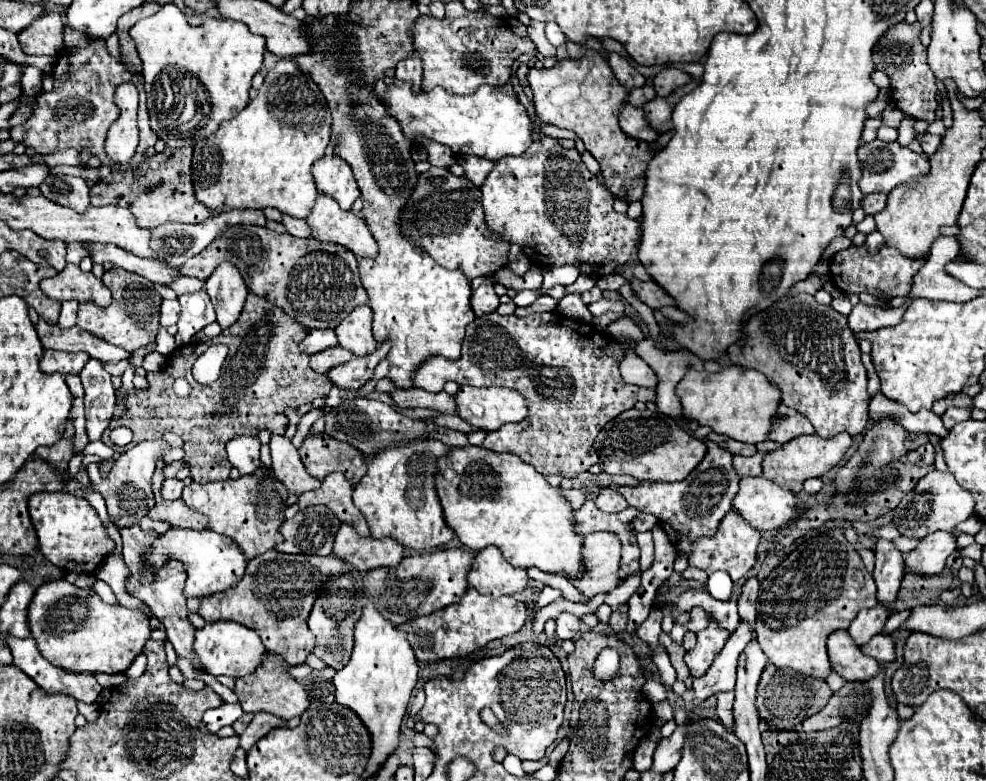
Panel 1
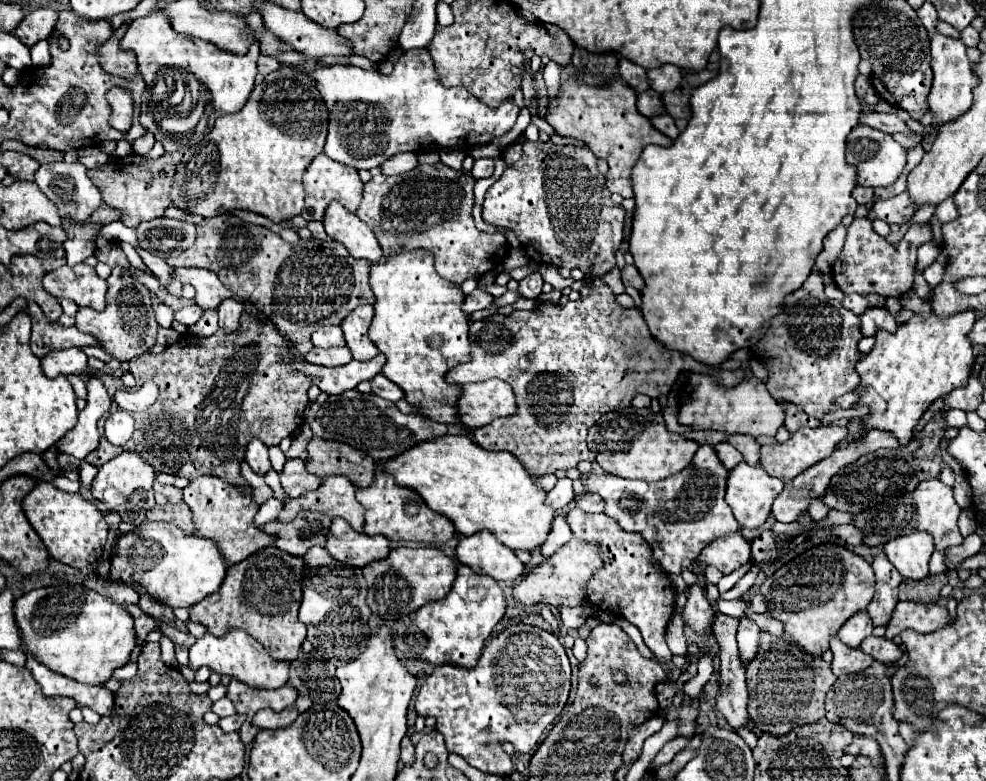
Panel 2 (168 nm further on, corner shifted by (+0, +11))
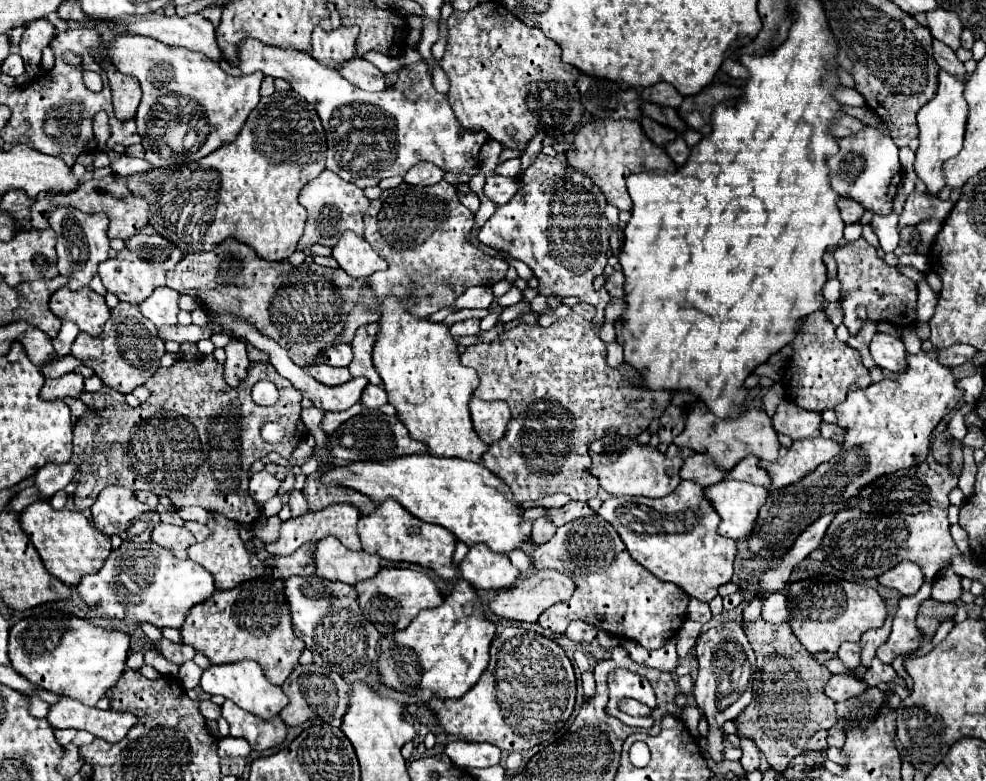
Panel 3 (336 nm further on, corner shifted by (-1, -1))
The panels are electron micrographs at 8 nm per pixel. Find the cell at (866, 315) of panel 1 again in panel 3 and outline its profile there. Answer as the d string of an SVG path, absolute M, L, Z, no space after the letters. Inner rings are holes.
M875 333L873 341L871 341L871 357L873 361L883 367L889 369L893 373L901 373L905 369L905 345L901 343L899 337L887 335L887 333Z

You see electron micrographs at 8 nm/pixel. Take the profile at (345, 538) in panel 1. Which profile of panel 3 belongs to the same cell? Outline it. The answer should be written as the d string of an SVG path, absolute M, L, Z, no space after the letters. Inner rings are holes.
M325 537L317 541L315 549L317 575L355 585L355 581L371 579L381 571L381 557L367 551L351 551L337 537Z

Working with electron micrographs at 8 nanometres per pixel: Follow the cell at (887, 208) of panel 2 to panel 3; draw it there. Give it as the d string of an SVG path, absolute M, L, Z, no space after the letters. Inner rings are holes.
M913 191L907 201L905 201L905 207L903 207L903 213L899 215L899 225L897 229L901 231L903 227L915 227L919 221L923 219L939 219L943 221L949 211L953 209L953 203L947 199L947 201L941 201L929 193L919 193L919 191Z

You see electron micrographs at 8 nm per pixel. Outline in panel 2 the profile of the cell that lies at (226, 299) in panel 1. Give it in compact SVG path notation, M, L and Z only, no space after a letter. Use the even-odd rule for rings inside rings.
M226 299L222 301L222 305L218 307L218 317L220 317L220 329L224 333L234 333L240 325L240 315L242 315L244 307L242 303L234 301L234 299Z

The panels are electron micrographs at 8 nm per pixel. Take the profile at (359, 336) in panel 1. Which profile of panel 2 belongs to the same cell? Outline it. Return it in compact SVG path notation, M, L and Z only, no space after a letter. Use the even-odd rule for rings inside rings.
M360 305L340 325L344 331L344 337L346 337L346 345L352 351L352 357L356 361L366 361L366 359L372 359L380 353L368 337L368 327L370 327L372 315L374 315L372 305Z

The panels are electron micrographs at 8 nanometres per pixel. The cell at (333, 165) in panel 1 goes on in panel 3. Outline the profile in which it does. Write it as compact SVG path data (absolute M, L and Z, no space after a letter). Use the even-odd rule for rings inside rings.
M325 169L319 177L315 177L313 181L309 181L301 193L299 193L299 203L307 209L307 221L305 221L305 231L303 237L299 241L299 251L303 251L305 247L311 247L311 243L323 243L333 247L335 241L339 241L339 237L343 235L343 231L351 229L357 235L363 233L363 215L369 207L369 199L365 197L365 193L351 185L349 181L343 181L339 175L331 173L329 169Z

